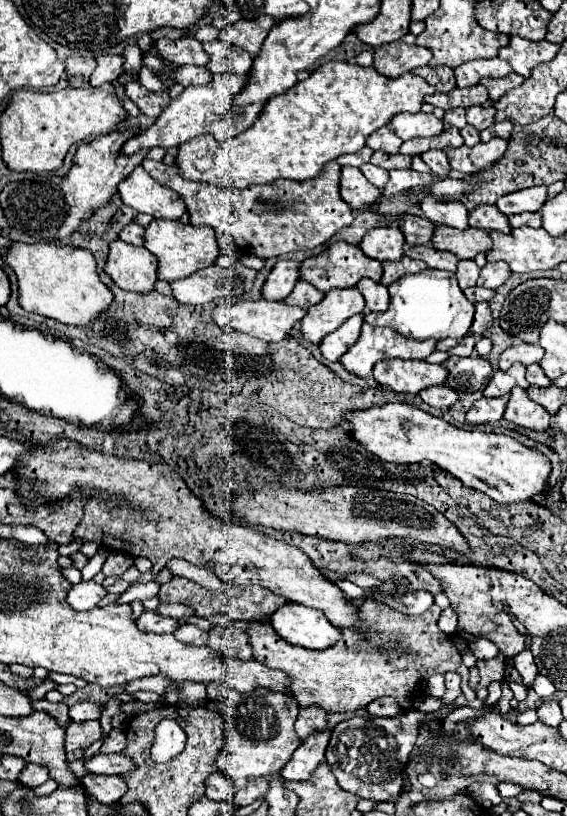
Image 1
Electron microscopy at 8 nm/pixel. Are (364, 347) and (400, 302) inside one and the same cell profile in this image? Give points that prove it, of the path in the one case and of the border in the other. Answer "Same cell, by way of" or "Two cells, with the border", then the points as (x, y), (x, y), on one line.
Two cells, with the border (365, 322), (373, 326), (390, 328), (413, 340), (435, 339), (438, 341)

